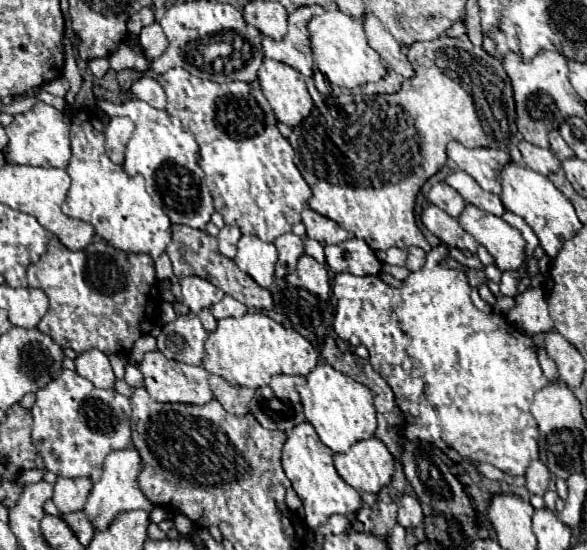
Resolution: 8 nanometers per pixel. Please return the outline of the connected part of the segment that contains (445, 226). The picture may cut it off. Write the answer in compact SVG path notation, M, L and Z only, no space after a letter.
M430 204L422 210L420 220L442 242L446 242L450 246L456 246L458 250L470 250L472 254L476 252L476 248L478 248L476 240L468 232L464 232L460 228L460 224L452 216L448 216L444 210Z

